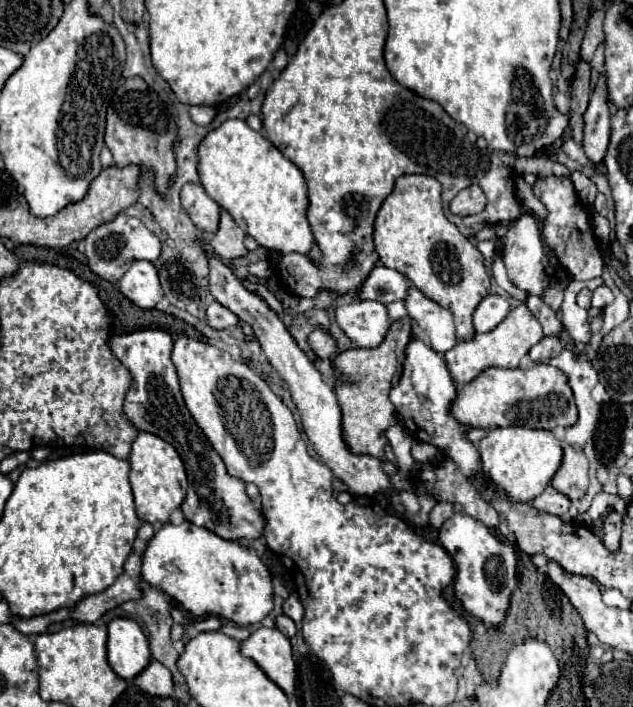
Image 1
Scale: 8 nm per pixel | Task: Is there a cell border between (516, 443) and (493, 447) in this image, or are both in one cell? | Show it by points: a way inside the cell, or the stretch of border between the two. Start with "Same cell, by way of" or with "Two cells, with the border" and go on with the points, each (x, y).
Same cell, by way of (499, 457)

